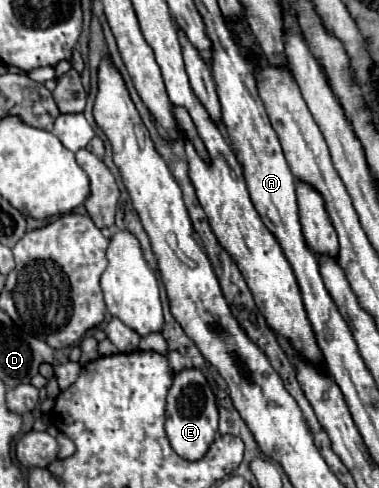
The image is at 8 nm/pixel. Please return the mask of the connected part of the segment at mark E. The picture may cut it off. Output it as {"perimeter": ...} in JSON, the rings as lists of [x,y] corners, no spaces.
{"perimeter":[[[187,367],[187,369],[175,373],[173,385],[167,395],[165,411],[167,411],[165,413],[167,415],[165,431],[167,431],[167,439],[169,439],[171,447],[175,449],[175,453],[189,461],[201,459],[215,439],[217,421],[219,421],[215,395],[213,395],[213,389],[209,387],[207,377],[195,367]]]}

